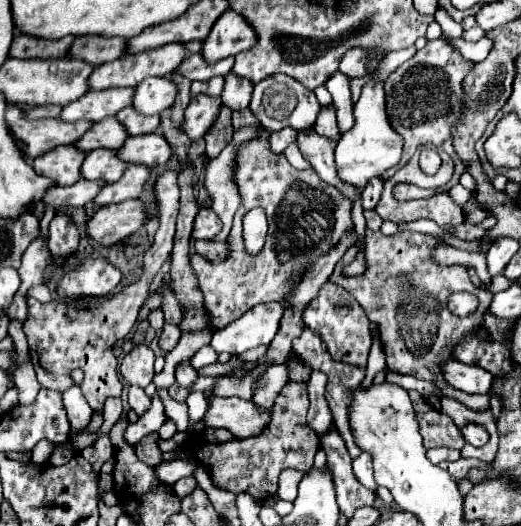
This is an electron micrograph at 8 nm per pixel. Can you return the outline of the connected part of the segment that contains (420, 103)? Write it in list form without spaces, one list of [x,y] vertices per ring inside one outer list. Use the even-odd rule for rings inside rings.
[[[434,39],[428,41],[426,47],[420,49],[412,59],[402,63],[384,83],[388,119],[392,127],[404,137],[404,155],[400,165],[404,165],[410,155],[414,155],[414,151],[422,145],[442,149],[454,159],[454,175],[440,191],[448,191],[450,187],[454,187],[460,175],[466,171],[466,165],[462,165],[462,159],[454,149],[452,129],[466,115],[466,93],[462,89],[462,81],[472,67],[474,63],[462,59],[458,49],[448,45],[444,39]]]

